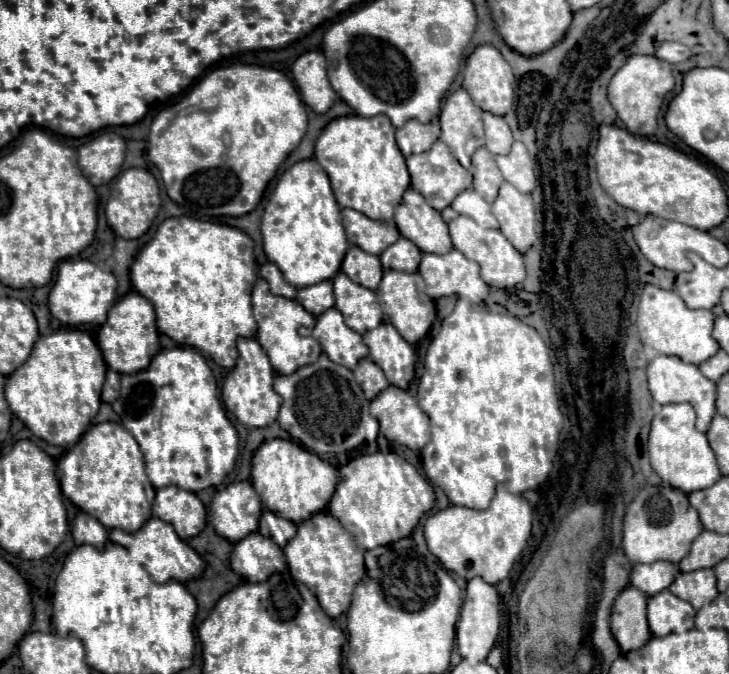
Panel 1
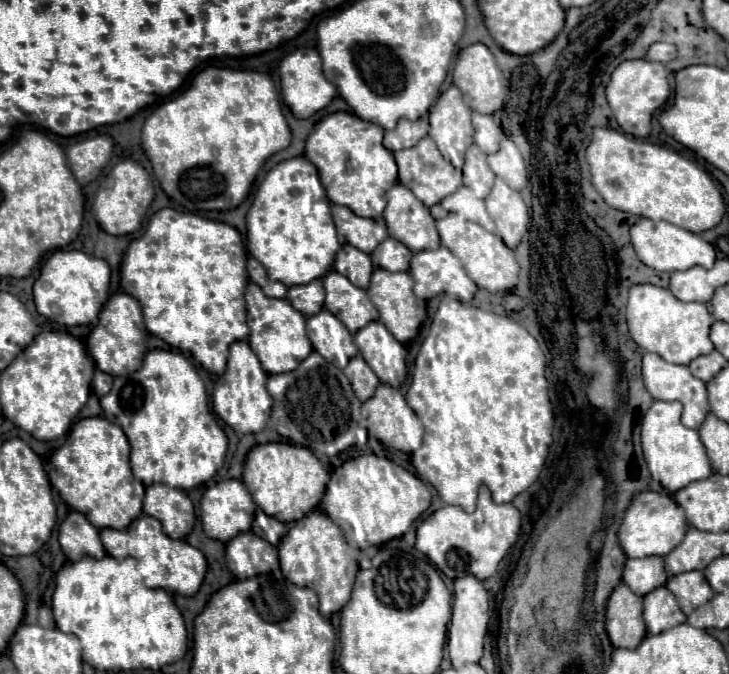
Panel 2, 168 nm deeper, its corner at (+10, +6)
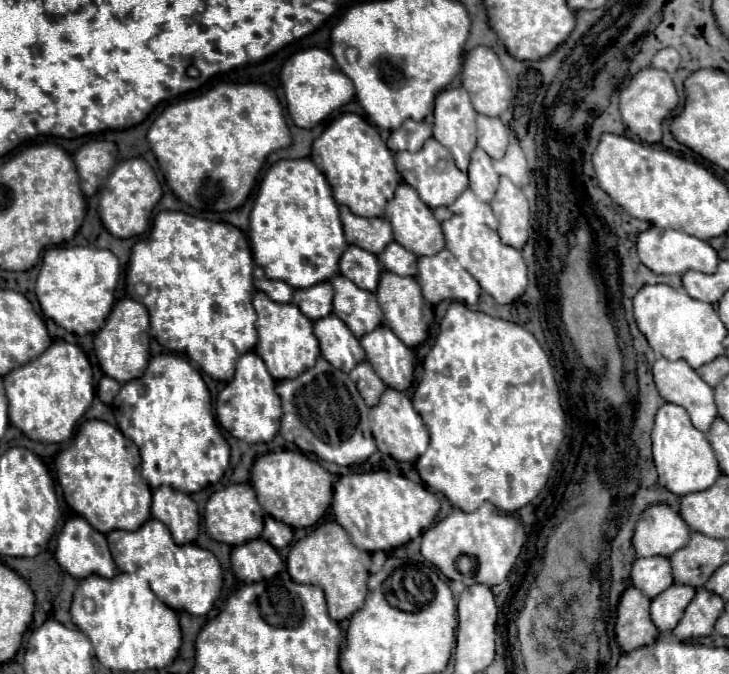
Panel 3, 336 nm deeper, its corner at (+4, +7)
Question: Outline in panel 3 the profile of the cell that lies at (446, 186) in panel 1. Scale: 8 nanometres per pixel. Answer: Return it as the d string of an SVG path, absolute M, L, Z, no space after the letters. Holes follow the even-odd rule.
M428 139L424 143L424 147L416 153L410 151L400 151L396 153L396 167L404 179L404 183L408 183L412 189L416 189L416 193L420 195L420 199L430 207L446 207L452 205L456 201L456 197L468 189L468 175L462 173L454 161L448 157L448 151L436 141L436 139Z

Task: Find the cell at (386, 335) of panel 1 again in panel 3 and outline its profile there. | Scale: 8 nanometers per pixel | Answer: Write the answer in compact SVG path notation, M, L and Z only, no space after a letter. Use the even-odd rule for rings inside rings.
M386 325L376 327L360 339L366 361L374 367L386 387L406 391L414 381L415 354Z

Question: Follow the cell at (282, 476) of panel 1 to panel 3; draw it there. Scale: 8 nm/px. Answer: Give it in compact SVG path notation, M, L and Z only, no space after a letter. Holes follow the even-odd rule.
M274 451L258 457L252 467L250 485L262 509L294 529L316 525L332 501L332 475L300 451Z

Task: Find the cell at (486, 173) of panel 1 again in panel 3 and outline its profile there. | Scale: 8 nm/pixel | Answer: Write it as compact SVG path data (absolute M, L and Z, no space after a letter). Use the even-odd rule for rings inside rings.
M476 147L472 153L468 177L470 177L470 189L482 201L488 203L498 189L498 173L494 171L494 165L492 165L492 159L488 157L488 153L484 153L484 149L480 149L480 147Z

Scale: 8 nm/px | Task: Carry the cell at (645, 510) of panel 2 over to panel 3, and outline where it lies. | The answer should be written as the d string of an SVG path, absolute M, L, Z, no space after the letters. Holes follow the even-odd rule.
M660 503L648 507L634 529L634 549L638 557L664 555L670 557L676 549L688 545L690 529L672 507Z

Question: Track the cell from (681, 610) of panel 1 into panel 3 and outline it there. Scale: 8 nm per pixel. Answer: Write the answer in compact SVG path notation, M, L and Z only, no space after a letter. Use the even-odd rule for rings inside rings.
M672 585L668 587L664 593L660 593L658 597L652 599L652 607L650 607L650 617L654 621L654 625L666 633L672 631L678 621L682 619L688 603L694 599L696 589L690 585Z

